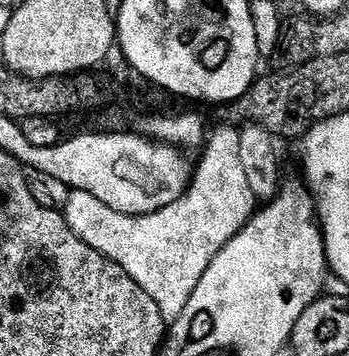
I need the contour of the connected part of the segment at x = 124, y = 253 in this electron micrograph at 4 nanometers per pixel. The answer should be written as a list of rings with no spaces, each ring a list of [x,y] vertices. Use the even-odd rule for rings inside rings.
[[[221,126],[209,133],[208,139],[201,149],[202,161],[196,164],[190,183],[190,190],[172,206],[164,206],[164,210],[153,212],[148,216],[125,216],[118,214],[104,206],[99,199],[92,194],[71,191],[64,209],[64,215],[68,226],[77,234],[92,250],[96,250],[102,256],[107,256],[114,264],[119,264],[125,272],[160,306],[160,314],[167,326],[175,324],[184,314],[184,306],[188,306],[188,298],[192,298],[192,290],[200,286],[200,278],[204,278],[204,270],[216,254],[220,254],[228,242],[232,242],[242,227],[250,221],[250,217],[256,211],[256,201],[252,194],[252,186],[248,186],[248,177],[244,174],[244,166],[240,166],[240,138],[237,129]]]

